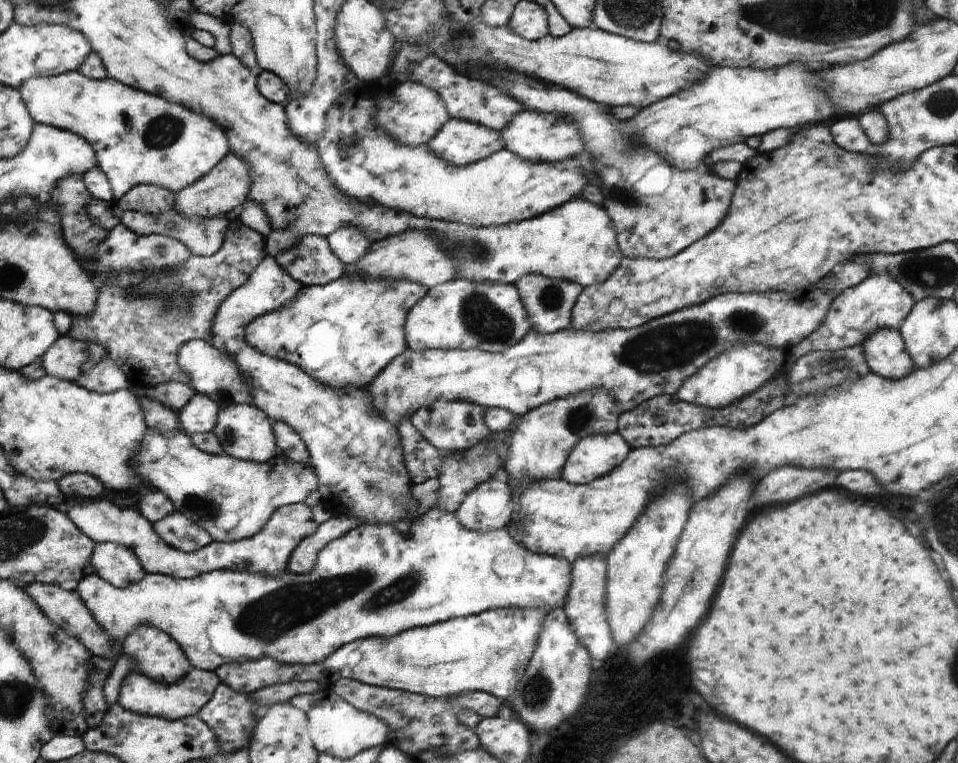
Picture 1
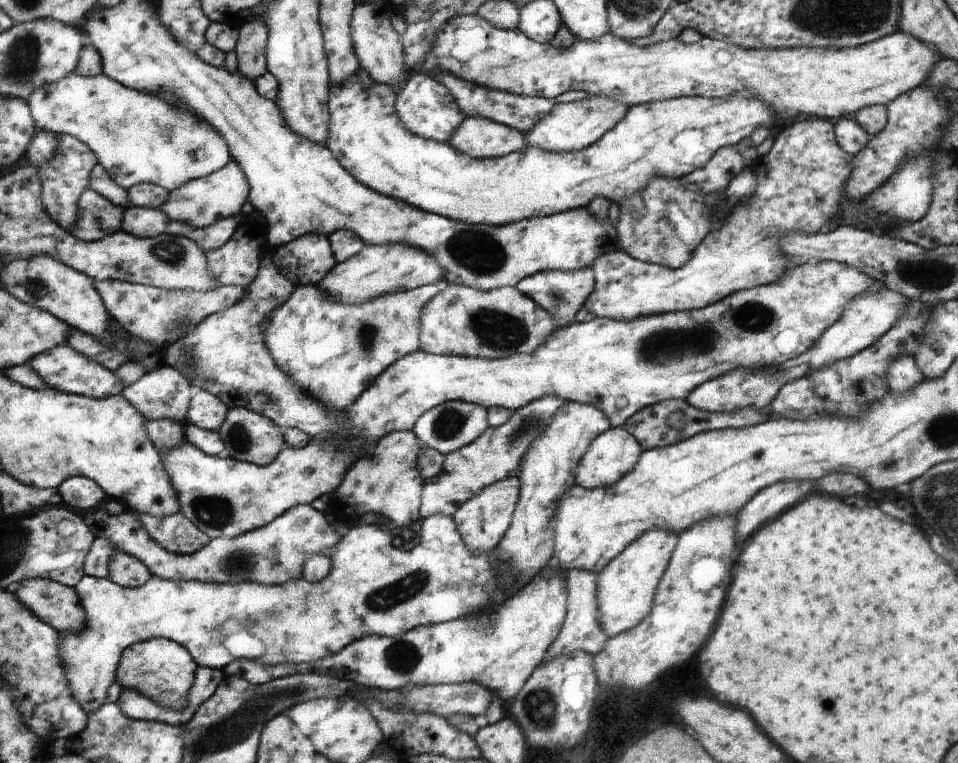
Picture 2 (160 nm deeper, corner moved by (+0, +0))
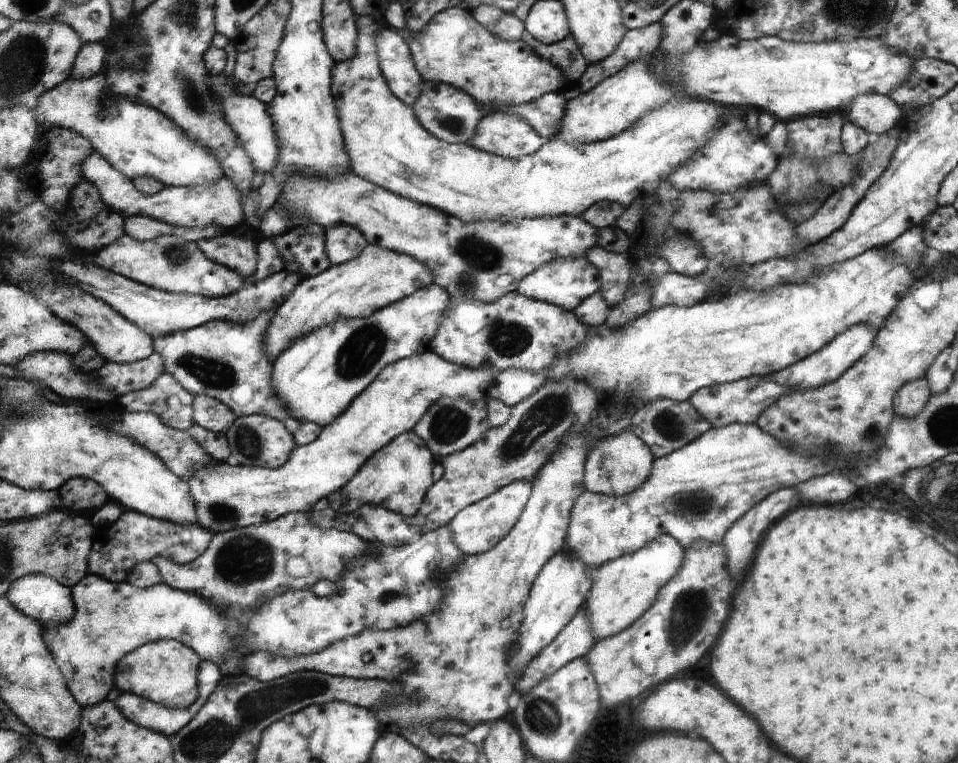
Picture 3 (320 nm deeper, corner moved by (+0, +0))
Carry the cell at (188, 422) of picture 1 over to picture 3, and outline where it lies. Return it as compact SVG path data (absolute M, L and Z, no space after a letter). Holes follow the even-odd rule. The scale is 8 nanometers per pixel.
M193 395L193 422L206 430L228 432L238 416L222 401L204 395Z

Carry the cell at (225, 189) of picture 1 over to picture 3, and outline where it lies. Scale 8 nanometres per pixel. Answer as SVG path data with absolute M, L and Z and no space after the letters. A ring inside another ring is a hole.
M98 151L92 154L82 163L84 178L97 186L101 197L115 211L119 211L124 217L134 215L146 215L160 222L171 225L179 225L184 228L205 227L218 225L223 230L236 230L244 221L244 207L241 194L237 185L224 176L216 185L209 187L164 187L156 194L142 194L133 181L126 178L118 169L110 164Z

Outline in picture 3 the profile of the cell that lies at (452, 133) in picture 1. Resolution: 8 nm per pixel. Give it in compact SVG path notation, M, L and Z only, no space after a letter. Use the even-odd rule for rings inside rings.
M492 110L485 112L468 144L490 154L518 160L536 153L547 141L526 119Z

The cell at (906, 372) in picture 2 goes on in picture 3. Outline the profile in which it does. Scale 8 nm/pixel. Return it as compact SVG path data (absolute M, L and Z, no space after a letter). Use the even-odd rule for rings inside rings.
M924 377L918 381L909 382L895 397L894 410L898 413L898 417L907 419L916 417L926 410L931 394L932 387Z

